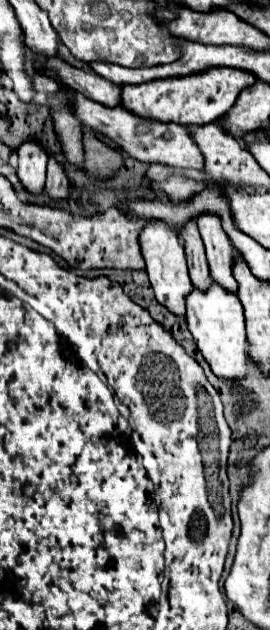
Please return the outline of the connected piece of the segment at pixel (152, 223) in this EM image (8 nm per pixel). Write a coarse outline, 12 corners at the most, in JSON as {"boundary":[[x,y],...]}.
{"boundary":[[163,220],[139,234],[159,304],[185,316],[183,244]]}

